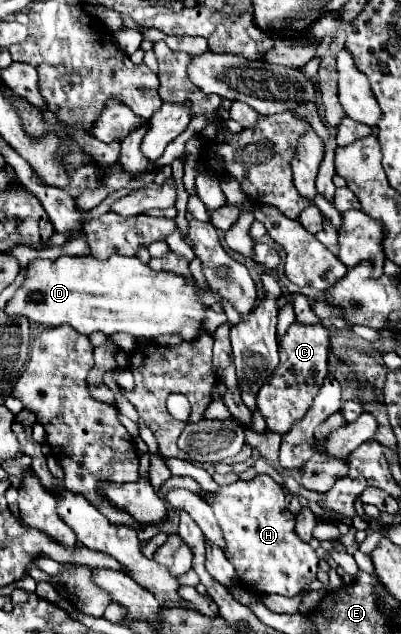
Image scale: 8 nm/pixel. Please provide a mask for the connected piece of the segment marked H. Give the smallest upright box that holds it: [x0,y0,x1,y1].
[199,475,319,597]

